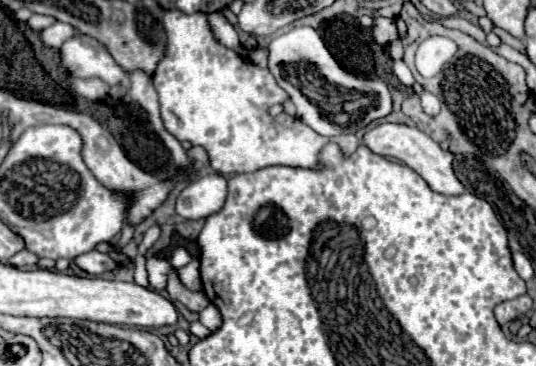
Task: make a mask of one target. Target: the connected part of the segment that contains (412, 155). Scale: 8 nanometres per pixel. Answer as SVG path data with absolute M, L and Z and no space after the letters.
M380 124L376 128L370 128L364 136L364 144L380 154L380 156L390 156L396 158L400 162L404 162L408 168L412 168L418 176L424 178L424 182L440 194L446 196L460 196L466 192L466 188L462 186L462 182L456 178L454 170L452 170L452 152L442 150L438 142L434 142L428 134L420 132L416 126L404 126L404 124Z

